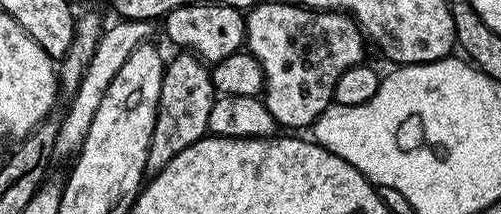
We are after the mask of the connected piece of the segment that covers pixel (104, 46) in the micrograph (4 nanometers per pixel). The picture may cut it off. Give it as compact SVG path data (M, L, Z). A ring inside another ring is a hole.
M131 19L118 20L117 24L111 24L104 30L103 35L98 41L97 50L93 55L93 60L89 63L86 73L83 74L81 85L70 98L71 103L65 117L60 120L57 133L56 144L54 145L55 159L68 157L72 158L77 155L83 147L84 139L88 135L89 126L93 121L93 116L97 113L97 108L101 105L101 99L105 95L105 89L109 87L109 82L117 75L121 66L125 63L130 53L137 45L150 40L156 24L152 20Z

